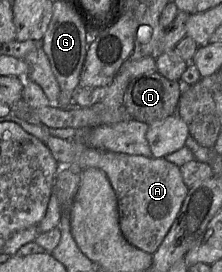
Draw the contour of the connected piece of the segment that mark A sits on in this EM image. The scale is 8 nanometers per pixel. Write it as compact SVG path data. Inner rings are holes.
M50 136L45 144L61 166L72 171L97 168L105 173L117 197L122 235L134 247L153 255L173 225L189 191L180 168L165 158L99 150L84 141Z

